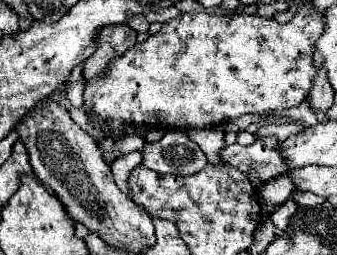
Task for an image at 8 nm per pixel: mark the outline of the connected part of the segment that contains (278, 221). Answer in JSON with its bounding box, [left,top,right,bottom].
[270,196,298,234]

